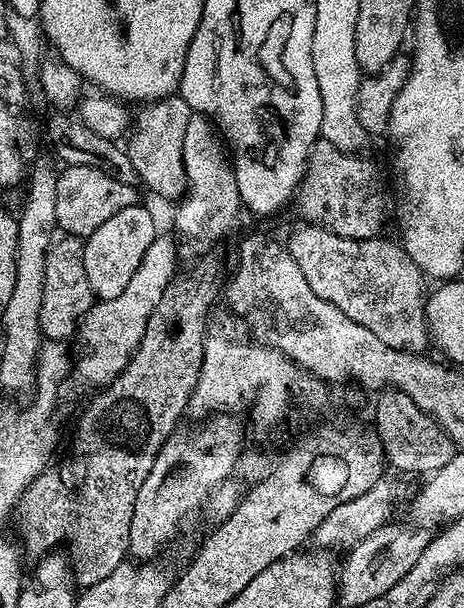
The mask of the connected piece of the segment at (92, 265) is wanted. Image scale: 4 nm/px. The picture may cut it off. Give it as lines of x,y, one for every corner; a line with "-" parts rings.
143,204
121,208
117,216
109,216
109,220
105,220
97,232
90,234
81,247
85,276
89,276
92,295
99,300
113,300
113,296
121,296
155,237
155,218

